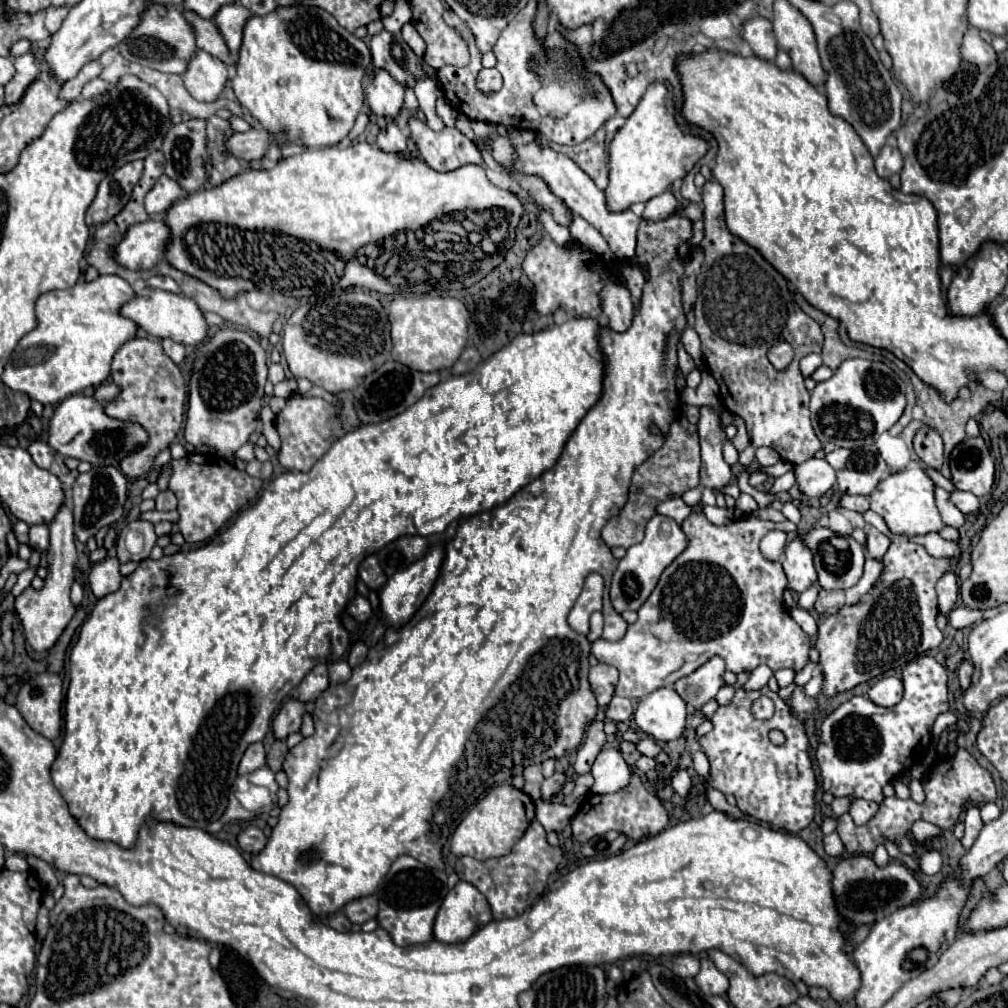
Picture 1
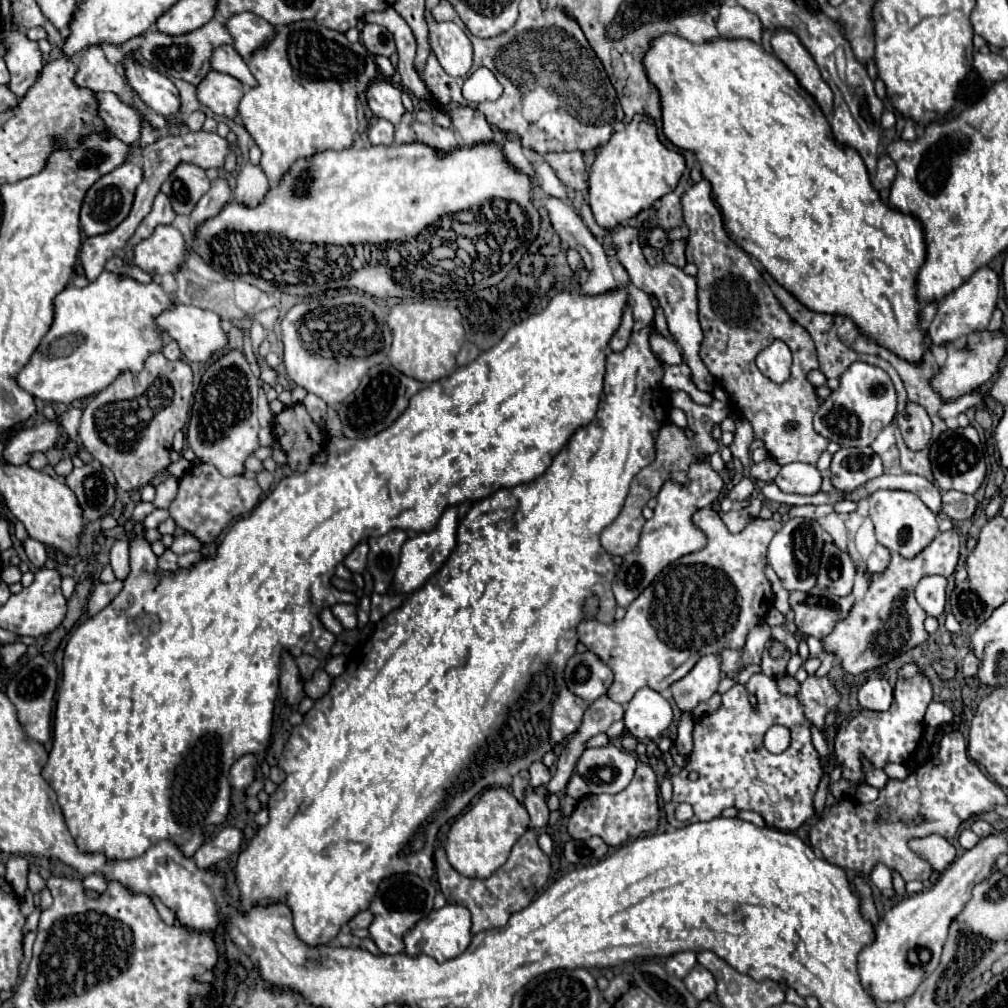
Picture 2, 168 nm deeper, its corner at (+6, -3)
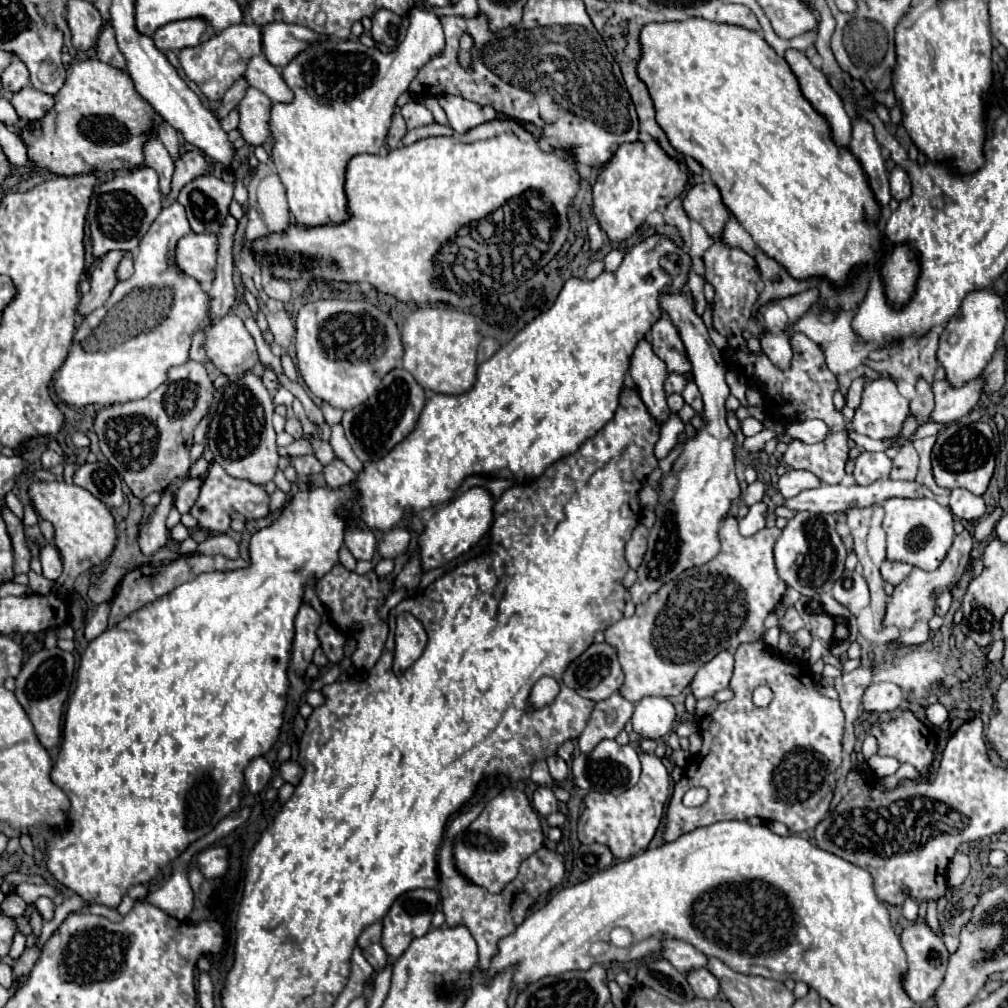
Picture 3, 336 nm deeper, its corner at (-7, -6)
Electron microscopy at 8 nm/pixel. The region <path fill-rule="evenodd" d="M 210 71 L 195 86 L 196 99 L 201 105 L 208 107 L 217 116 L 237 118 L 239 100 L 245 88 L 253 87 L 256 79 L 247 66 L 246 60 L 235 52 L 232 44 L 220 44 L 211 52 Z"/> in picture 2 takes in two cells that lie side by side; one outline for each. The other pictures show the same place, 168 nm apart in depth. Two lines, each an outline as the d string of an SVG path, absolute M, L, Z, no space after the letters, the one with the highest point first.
M220 44L219 47L215 47L211 52L210 65L215 71L235 77L243 83L245 88L253 87L256 84L255 76L251 74L246 60L235 52L232 44Z
M210 68L199 84L194 85L196 99L217 116L237 118L239 100L243 97L243 83L220 71Z

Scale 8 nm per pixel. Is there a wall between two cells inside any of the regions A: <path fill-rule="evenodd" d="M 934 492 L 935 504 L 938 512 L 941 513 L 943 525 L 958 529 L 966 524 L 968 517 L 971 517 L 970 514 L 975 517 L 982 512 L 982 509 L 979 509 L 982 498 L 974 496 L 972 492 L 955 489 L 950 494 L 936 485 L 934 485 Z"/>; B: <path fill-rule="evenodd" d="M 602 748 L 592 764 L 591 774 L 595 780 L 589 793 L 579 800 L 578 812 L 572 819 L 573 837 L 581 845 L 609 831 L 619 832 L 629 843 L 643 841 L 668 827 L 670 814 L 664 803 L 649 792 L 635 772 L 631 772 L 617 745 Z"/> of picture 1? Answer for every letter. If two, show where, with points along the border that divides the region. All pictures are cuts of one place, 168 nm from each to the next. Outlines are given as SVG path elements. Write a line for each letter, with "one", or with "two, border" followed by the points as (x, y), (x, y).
A: two, border (950, 494), (950, 501), (967, 517)
B: two, border (632, 772), (628, 782), (618, 791), (604, 794), (589, 792)

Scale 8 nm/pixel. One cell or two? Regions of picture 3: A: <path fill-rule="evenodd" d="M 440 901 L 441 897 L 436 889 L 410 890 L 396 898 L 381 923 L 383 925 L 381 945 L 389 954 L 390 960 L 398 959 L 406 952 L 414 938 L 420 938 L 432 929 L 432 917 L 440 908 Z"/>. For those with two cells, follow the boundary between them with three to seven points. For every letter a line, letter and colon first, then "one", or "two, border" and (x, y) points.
A: one

